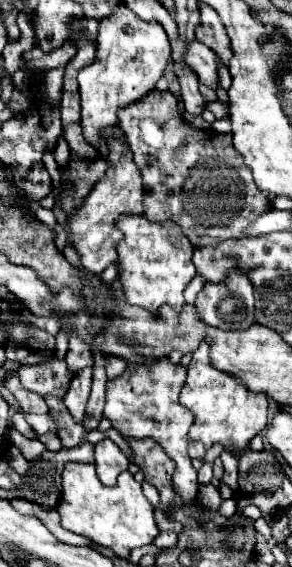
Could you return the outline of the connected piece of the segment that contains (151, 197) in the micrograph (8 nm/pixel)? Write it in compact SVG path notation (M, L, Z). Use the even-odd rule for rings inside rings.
M153 89L133 107L121 107L117 115L143 177L145 219L157 223L173 221L195 247L215 247L215 243L225 239L243 237L247 225L271 209L267 193L253 183L243 159L221 149L229 139L185 123L177 113L177 99L171 91ZM215 171L221 171L221 177L217 175L215 179Z

